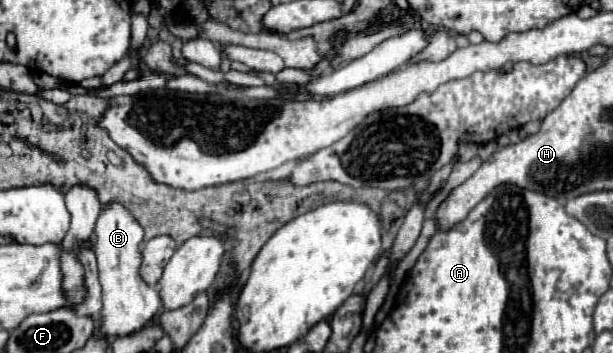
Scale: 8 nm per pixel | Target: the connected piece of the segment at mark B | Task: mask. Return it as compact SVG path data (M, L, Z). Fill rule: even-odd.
M106 203L102 205L100 217L96 221L96 243L92 245L96 259L98 259L98 275L102 285L102 301L104 307L100 311L100 317L96 319L98 333L106 337L120 337L120 335L132 335L140 331L144 325L148 325L158 309L162 307L160 295L156 289L152 289L148 283L142 283L142 277L138 275L142 265L142 241L144 241L144 229L122 207L122 203Z

